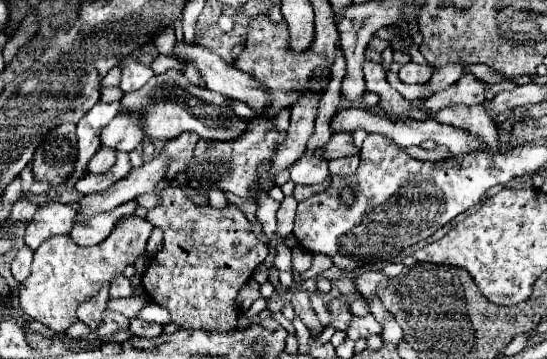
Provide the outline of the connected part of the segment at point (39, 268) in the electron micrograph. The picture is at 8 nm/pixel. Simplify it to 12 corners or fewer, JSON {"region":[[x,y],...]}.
{"region":[[120,221],[81,247],[44,241],[22,309],[54,333],[146,251],[152,225]]}

